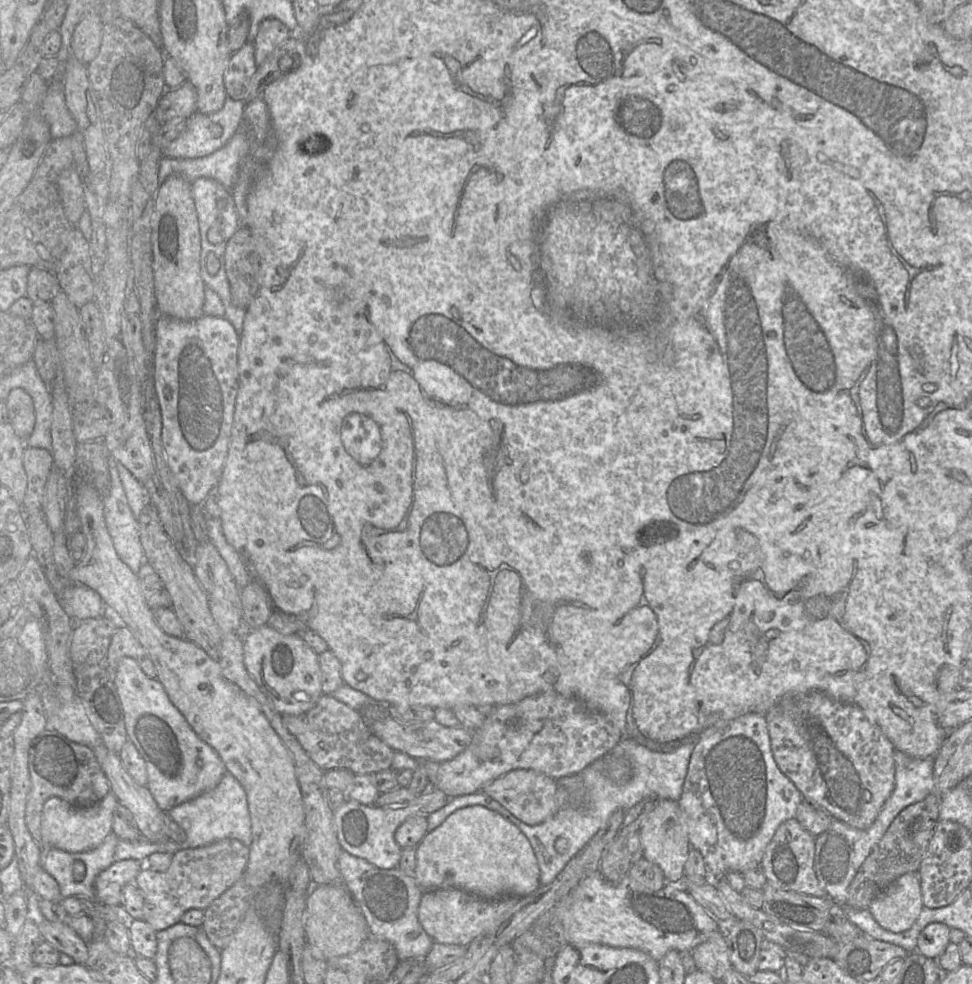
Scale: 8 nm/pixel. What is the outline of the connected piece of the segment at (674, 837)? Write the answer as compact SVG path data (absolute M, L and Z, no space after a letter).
M659 800L641 825L639 837L643 849L642 857L658 865L667 882L676 883L683 878L684 865L690 852L690 843L678 801Z

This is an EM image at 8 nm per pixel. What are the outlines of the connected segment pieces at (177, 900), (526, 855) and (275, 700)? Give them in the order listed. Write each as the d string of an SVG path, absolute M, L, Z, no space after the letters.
M227 838L205 846L176 851L164 872L143 867L134 884L142 891L148 906L145 921L155 931L159 931L180 922L181 916L190 909L204 910L242 877L248 858L249 846L237 839Z
M477 805L456 810L449 815L440 826L423 837L416 847L416 866L413 877L422 891L455 888L486 900L495 900L506 896L525 897L535 892L541 886L539 881L540 870L537 859L526 836L513 823L505 819L499 813Z
M265 624L251 629L243 643L243 657L248 673L281 715L305 713L322 695L319 655L301 637L282 635Z

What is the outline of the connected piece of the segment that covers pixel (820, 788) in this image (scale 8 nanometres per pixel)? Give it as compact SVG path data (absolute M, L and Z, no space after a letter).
M818 691L788 694L765 716L774 760L801 792L803 800L854 828L870 827L895 785L895 749L881 729L858 706L835 700Z

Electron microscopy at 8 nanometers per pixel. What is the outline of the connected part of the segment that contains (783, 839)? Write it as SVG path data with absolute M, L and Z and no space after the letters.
M796 818L783 822L776 830L761 860L767 883L785 890L815 897L827 896L814 870L816 837L805 830Z

